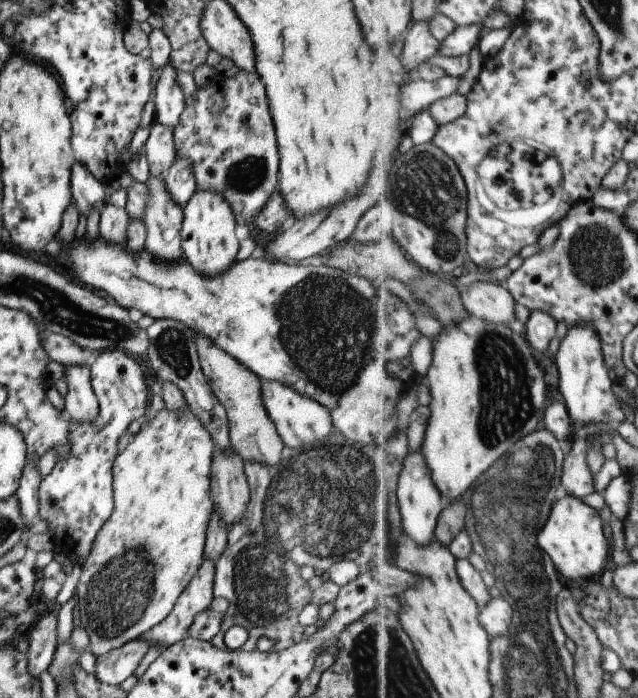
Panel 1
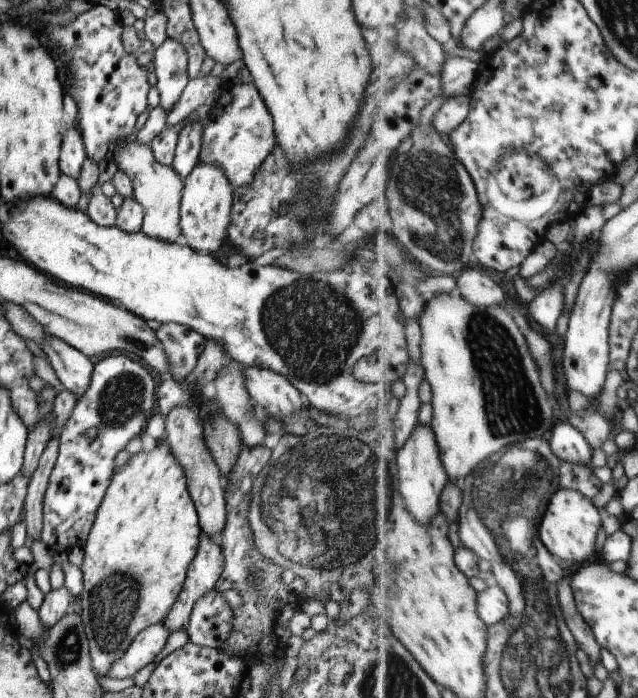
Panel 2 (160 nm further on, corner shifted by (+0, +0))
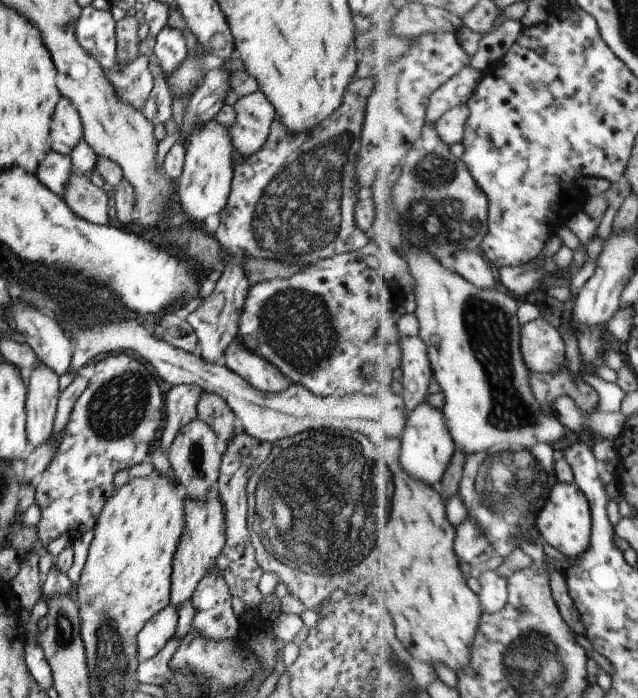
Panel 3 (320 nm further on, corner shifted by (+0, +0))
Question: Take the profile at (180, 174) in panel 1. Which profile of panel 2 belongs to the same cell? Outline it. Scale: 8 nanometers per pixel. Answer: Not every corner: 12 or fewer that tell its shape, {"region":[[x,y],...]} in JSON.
{"region":[[203,121],[177,133],[170,166],[185,178],[200,154]]}

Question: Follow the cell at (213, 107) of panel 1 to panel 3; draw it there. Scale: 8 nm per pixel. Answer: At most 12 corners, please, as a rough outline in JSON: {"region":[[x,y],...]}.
{"region":[[259,89],[239,97],[227,128],[232,158],[265,142],[275,114]]}

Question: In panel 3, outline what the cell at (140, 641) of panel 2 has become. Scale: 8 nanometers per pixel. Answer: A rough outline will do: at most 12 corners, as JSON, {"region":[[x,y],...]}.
{"region":[[165,605],[137,633],[139,661],[173,636],[177,608]]}

